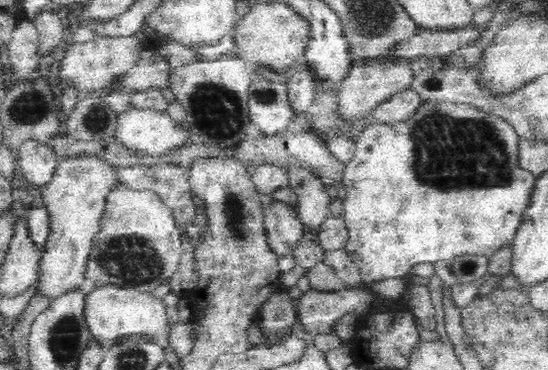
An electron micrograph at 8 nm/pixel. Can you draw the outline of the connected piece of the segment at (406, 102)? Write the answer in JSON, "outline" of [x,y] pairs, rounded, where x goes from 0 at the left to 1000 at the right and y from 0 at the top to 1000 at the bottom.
{"outline":[[[746,235],[719,249],[693,284],[682,286],[673,305],[688,330],[724,330],[754,314],[768,278],[768,257]]]}

